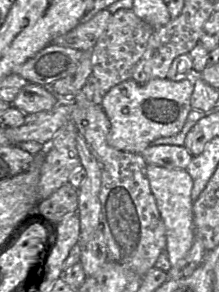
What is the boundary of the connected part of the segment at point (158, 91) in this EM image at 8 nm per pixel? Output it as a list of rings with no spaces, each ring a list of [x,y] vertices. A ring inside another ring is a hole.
[[[193,76],[182,81],[155,78],[145,83],[136,82],[131,78],[114,86],[102,98],[98,98],[110,121],[110,131],[108,133],[109,145],[121,151],[141,154],[154,140],[179,133],[192,110],[191,95],[193,90]]]

